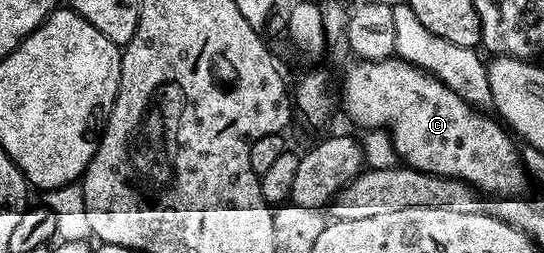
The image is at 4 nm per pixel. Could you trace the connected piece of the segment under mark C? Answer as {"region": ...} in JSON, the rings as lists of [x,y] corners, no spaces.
{"region":[[[391,57],[373,63],[354,61],[342,79],[342,107],[361,129],[385,129],[390,132],[394,152],[405,166],[449,179],[459,179],[486,195],[518,195],[526,187],[528,172],[522,166],[522,152],[511,134],[495,119],[481,115],[435,75],[429,75],[404,59]]]}

